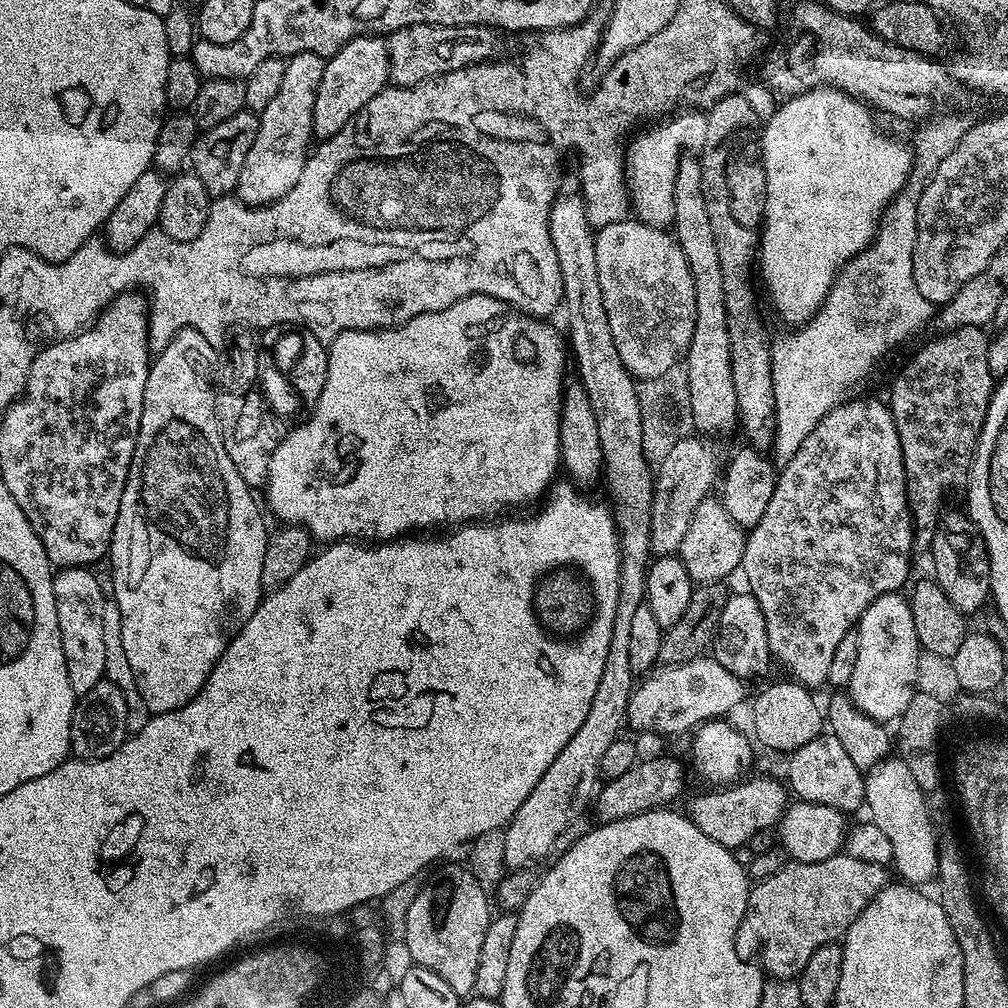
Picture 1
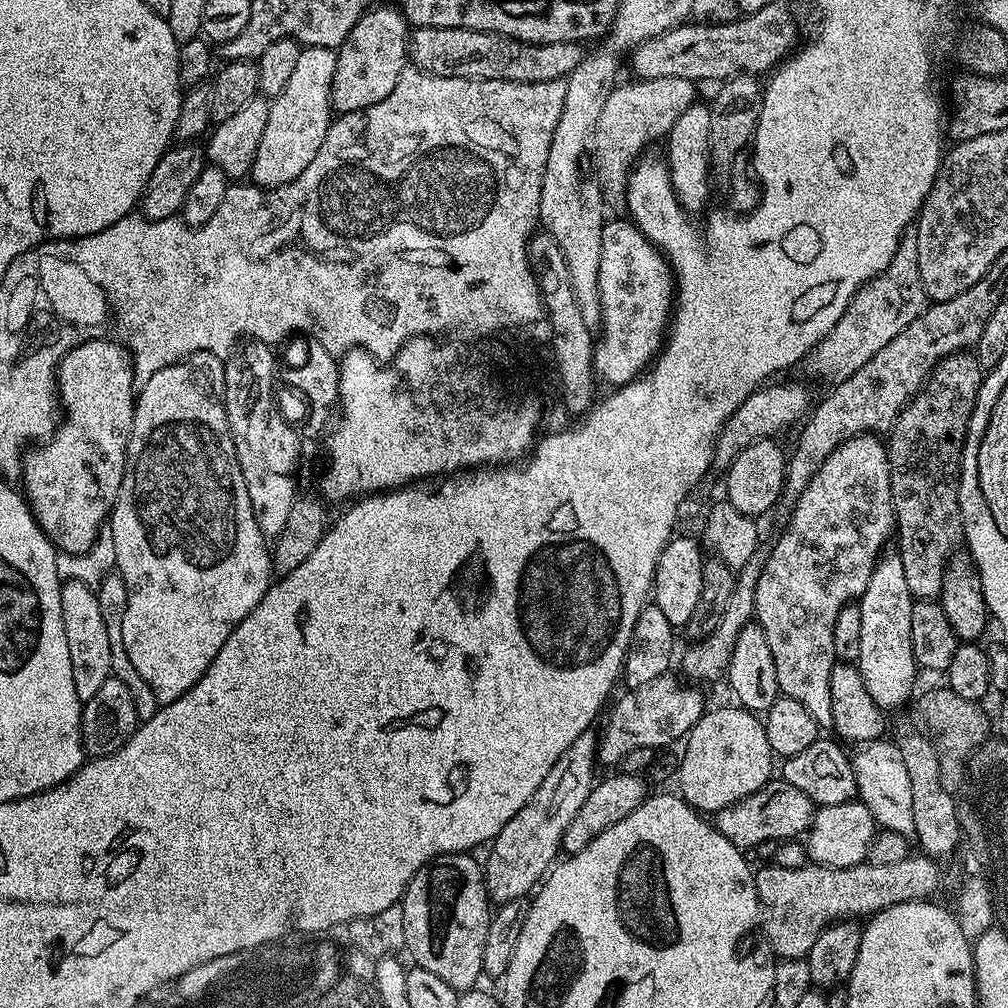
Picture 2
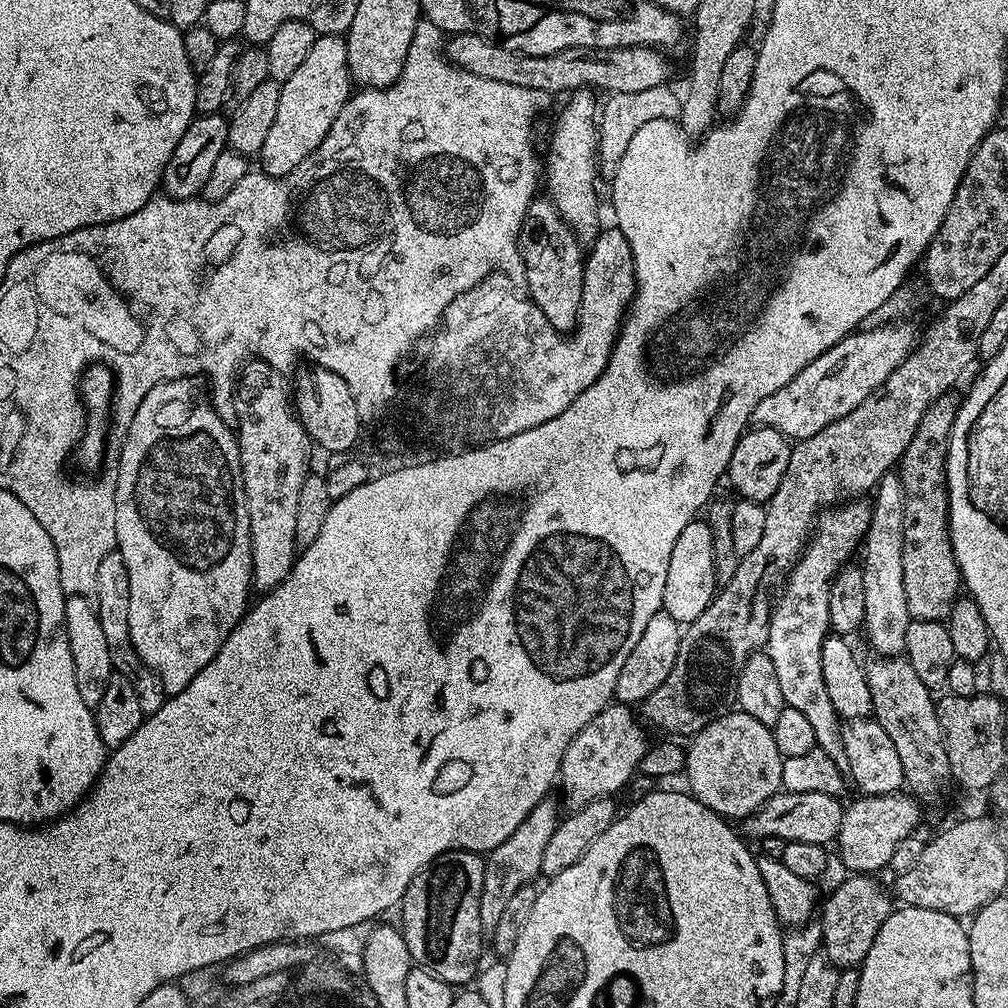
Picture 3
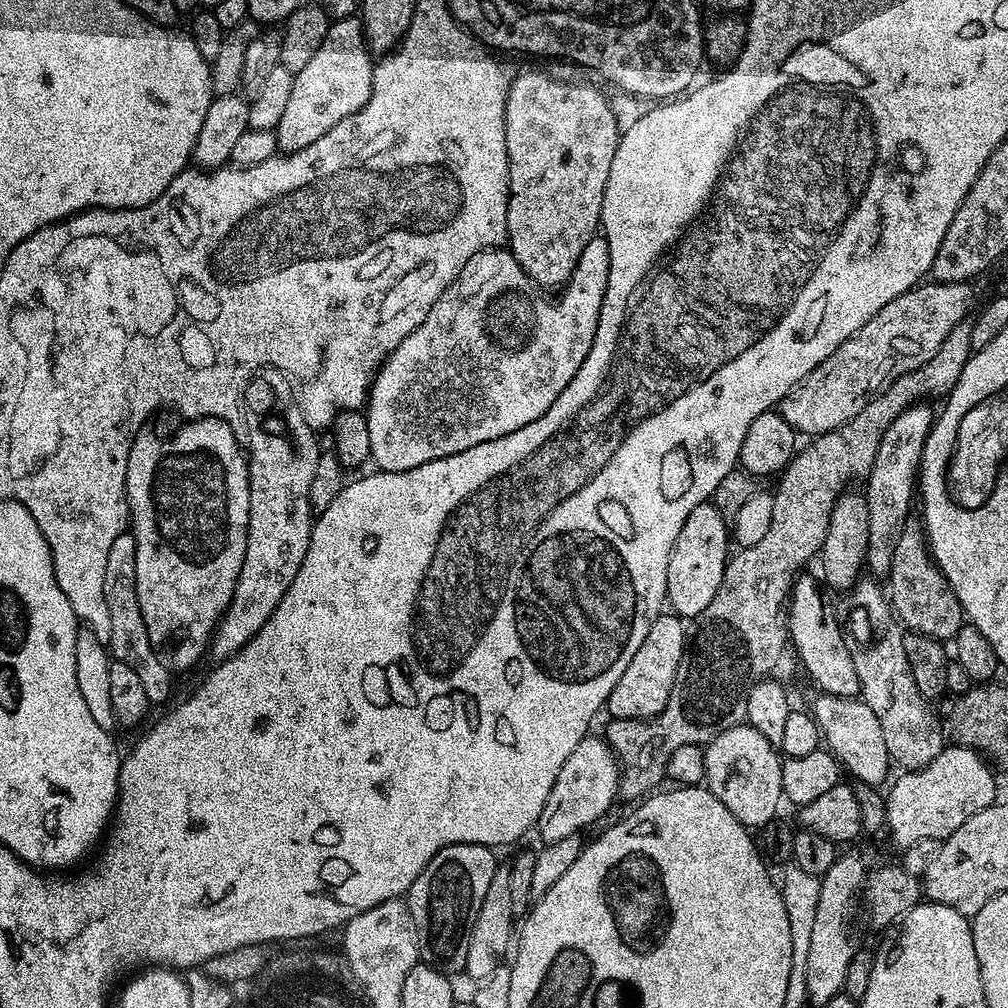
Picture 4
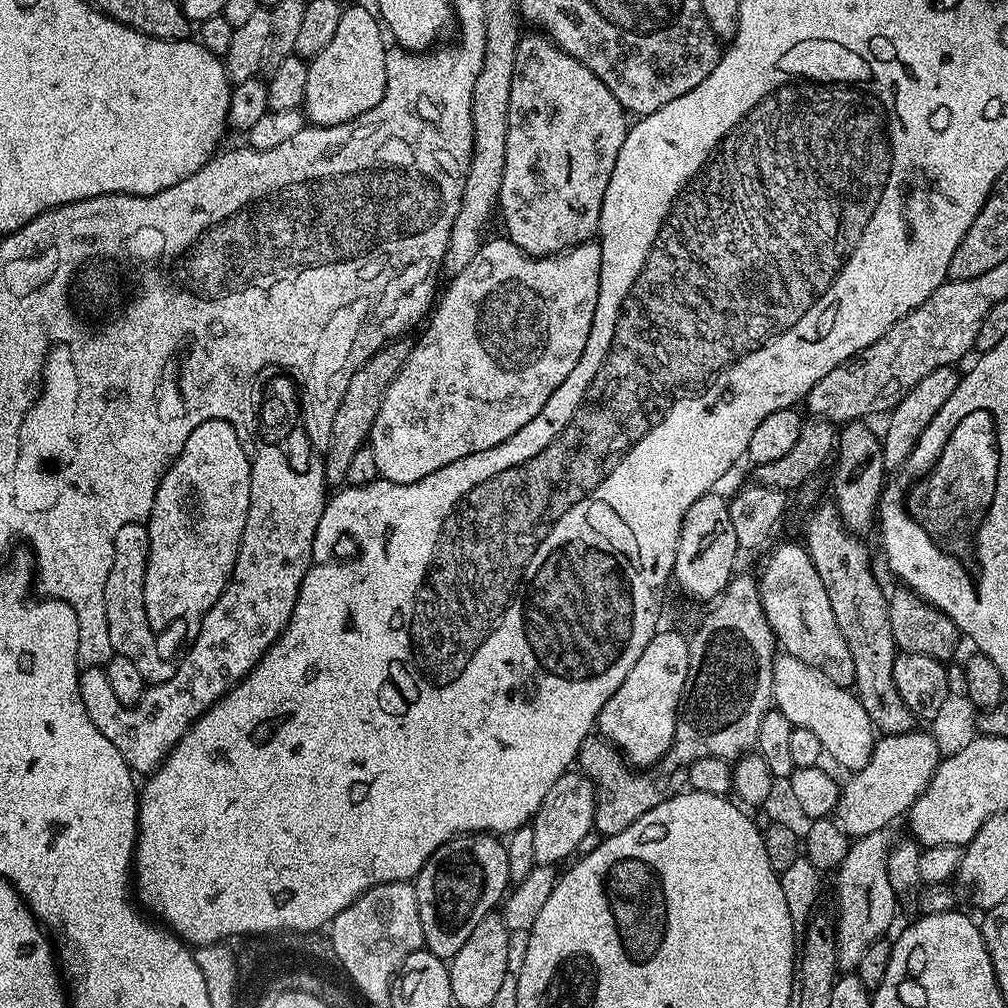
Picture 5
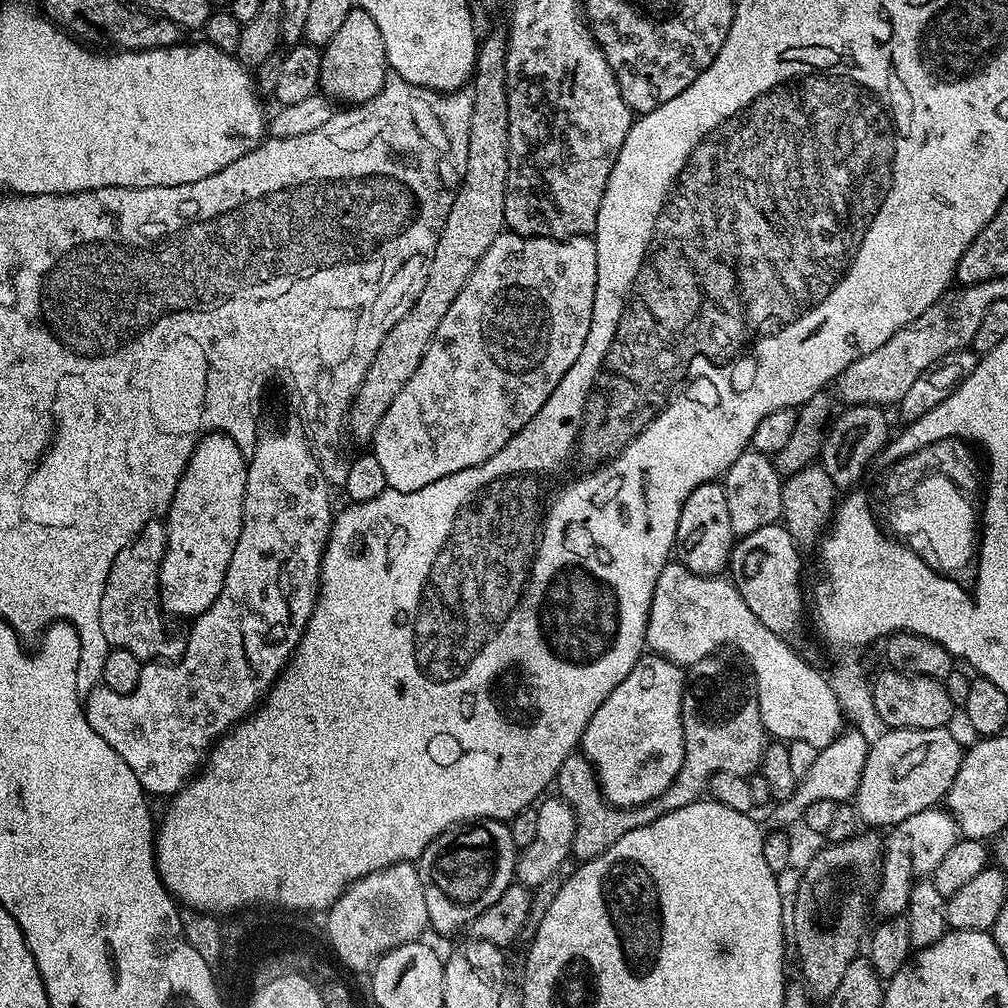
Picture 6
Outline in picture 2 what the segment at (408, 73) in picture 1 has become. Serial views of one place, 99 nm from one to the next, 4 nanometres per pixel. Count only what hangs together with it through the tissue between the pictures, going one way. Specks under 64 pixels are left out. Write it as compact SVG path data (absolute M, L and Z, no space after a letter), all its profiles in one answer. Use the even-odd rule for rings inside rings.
M416 28L410 36L410 60L431 76L461 76L467 80L509 80L533 84L564 80L584 59L585 49L577 42L527 44L492 32L465 28Z

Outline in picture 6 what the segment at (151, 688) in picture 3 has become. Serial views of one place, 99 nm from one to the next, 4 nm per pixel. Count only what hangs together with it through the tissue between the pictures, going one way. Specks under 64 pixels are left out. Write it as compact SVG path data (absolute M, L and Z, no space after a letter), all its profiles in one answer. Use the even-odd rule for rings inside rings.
M159 519L150 521L122 550L118 550L118 558L114 558L114 566L110 566L110 574L106 578L106 590L102 590L102 606L100 607L100 625L102 634L106 634L109 648L130 650L134 658L142 662L152 662L164 648L165 613L160 606L160 563L166 550L166 530Z

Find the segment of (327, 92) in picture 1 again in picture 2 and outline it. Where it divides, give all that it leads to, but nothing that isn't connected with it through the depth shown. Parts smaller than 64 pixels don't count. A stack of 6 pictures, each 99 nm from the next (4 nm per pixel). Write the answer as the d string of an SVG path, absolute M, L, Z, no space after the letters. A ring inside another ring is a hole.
M388 4L373 6L350 30L336 52L332 107L337 113L358 112L374 106L398 86L398 78L410 56L410 25L399 7Z

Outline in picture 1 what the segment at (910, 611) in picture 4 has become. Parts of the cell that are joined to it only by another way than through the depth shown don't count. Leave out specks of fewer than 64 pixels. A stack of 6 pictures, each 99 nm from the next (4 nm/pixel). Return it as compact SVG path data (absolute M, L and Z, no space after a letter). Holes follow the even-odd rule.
M962 326L945 331L929 344L924 344L912 356L912 361L892 380L892 393L886 396L886 403L892 412L894 426L902 446L902 466L906 474L906 498L912 515L914 548L917 553L927 553L940 518L945 511L944 499L956 483L963 481L972 466L976 443L990 406L994 381L990 365L986 363L989 333L984 328Z

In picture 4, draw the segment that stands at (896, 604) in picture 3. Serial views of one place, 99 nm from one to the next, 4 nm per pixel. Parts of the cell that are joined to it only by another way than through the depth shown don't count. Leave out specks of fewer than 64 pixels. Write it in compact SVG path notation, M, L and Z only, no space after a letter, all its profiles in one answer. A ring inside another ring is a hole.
M921 402L919 404L912 404L902 414L898 414L898 418L894 418L894 422L890 422L890 426L882 434L882 442L878 442L878 454L874 454L874 462L872 469L869 470L866 483L866 495L868 498L868 505L870 506L870 542L868 543L868 559L866 561L869 569L880 574L886 574L892 565L894 558L894 546L896 539L902 534L905 524L909 523L910 516L908 516L908 503L913 503L914 493L918 488L918 469L920 466L920 459L924 453L926 446L926 438L930 434L932 425L936 423L937 413L932 412L931 403Z

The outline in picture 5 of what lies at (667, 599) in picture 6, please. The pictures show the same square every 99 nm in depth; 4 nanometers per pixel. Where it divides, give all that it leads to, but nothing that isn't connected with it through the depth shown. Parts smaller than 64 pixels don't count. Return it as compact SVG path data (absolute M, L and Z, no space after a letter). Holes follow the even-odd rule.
M787 654L777 655L775 662L772 663L772 699L775 711L782 713L792 723L793 728L814 730L815 736L822 741L825 753L829 757L833 756L842 767L848 768L849 773L856 772L862 766L866 766L866 762L870 762L872 748L878 739L870 714L855 694L830 682L830 678L814 670L814 666L806 666L806 662Z

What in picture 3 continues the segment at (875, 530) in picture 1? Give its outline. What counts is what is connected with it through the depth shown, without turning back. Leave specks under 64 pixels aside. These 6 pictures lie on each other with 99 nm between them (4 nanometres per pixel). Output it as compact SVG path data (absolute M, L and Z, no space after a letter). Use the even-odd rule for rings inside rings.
M844 502L820 513L800 559L792 565L792 571L775 597L766 645L770 662L774 662L774 674L778 678L785 705L799 710L808 719L814 729L816 747L830 754L834 766L838 766L845 778L852 775L850 758L842 738L842 718L834 710L834 702L830 702L826 682L822 679L822 642L830 635L828 623L832 580L851 561L848 559L852 551L861 547L872 517L869 505L858 503L862 502Z

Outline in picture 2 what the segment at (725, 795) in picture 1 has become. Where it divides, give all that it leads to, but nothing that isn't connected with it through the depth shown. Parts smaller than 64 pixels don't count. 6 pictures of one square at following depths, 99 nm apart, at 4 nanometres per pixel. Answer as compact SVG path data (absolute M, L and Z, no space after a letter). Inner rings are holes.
M776 778L758 789L756 793L726 806L715 813L716 829L731 842L735 848L753 850L766 839L792 842L803 837L812 824L814 805L802 790L794 790L783 778Z

